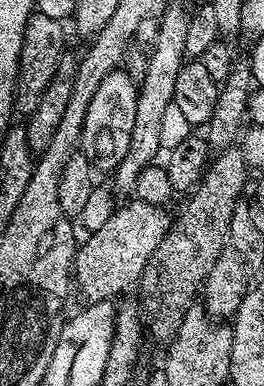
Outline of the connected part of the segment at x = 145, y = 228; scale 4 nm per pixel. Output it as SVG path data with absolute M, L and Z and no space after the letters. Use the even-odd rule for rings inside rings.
M134 198L125 204L90 237L80 244L75 260L75 287L86 295L89 303L116 300L120 291L125 291L145 274L145 266L155 253L159 241L169 232L171 215L164 206L145 203Z

